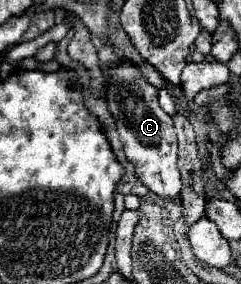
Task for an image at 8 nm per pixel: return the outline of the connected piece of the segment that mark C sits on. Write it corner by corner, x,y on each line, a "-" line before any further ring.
130,62
116,64
106,76
108,82
108,106
116,118
118,134
124,144
128,160
134,162
138,178
158,196
166,200
180,200
182,180
176,168
178,144
172,124
172,116
166,114
158,104
158,90
148,84

